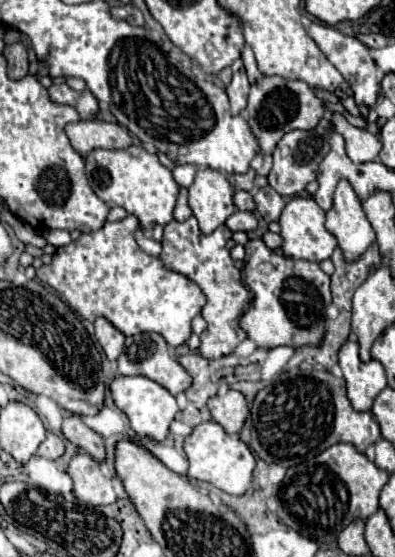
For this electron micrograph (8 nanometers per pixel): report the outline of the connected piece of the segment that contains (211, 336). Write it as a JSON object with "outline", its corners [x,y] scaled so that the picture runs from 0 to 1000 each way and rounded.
{"outline":[[[481,390],[461,400],[430,397],[415,408],[415,429],[410,429],[410,454],[405,465],[415,476],[435,487],[451,487],[501,508],[501,515],[522,530],[522,548],[511,555],[511,569],[522,573],[527,587],[506,601],[506,637],[522,645],[552,645],[577,634],[587,634],[618,609],[623,598],[608,587],[608,569],[623,558],[623,551],[638,540],[638,526],[613,512],[613,497],[603,479],[592,476],[592,465],[582,461],[582,451],[572,447],[572,433],[587,425],[587,415],[572,411],[572,404],[557,404],[542,418],[516,422],[501,408],[496,390]]]}

